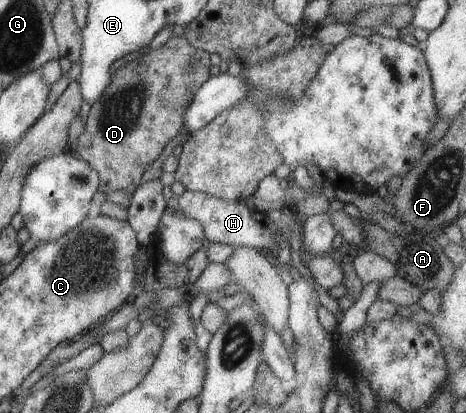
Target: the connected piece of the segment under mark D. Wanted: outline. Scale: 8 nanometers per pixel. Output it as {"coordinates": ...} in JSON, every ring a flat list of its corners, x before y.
{"coordinates":[[170,36,157,49,150,49,148,53,128,61,125,67,117,69,111,75,111,83,105,87,99,99,90,105,83,133,79,134,71,147,75,155,85,160,98,173,99,191,103,194,112,191,132,193,142,182,141,175,147,166,157,159,165,143,181,132,183,113,198,87,210,78,210,65,206,51,194,48,183,36]]}

